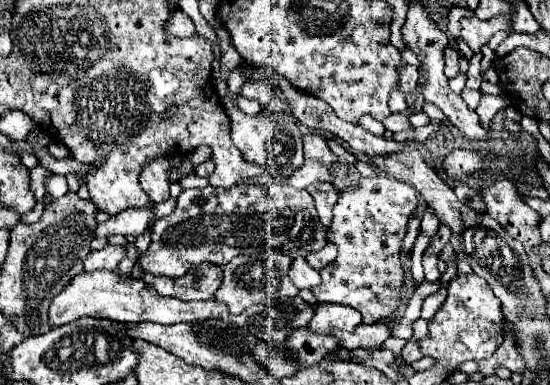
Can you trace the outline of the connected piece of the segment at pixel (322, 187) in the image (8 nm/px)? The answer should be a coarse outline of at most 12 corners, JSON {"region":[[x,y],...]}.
{"region":[[329,183],[309,185],[319,221],[329,227],[337,189]]}

